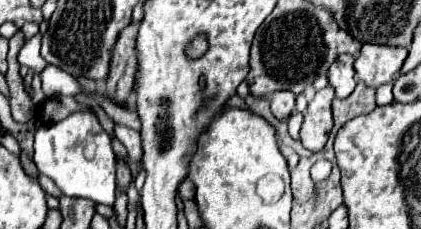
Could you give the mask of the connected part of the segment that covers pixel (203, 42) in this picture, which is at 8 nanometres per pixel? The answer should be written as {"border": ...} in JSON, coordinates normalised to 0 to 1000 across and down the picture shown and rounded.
{"border":[[[477,148],[451,183],[451,201],[442,210],[442,240],[451,245],[451,253],[473,253],[492,214],[494,179],[489,175],[489,157]]]}

